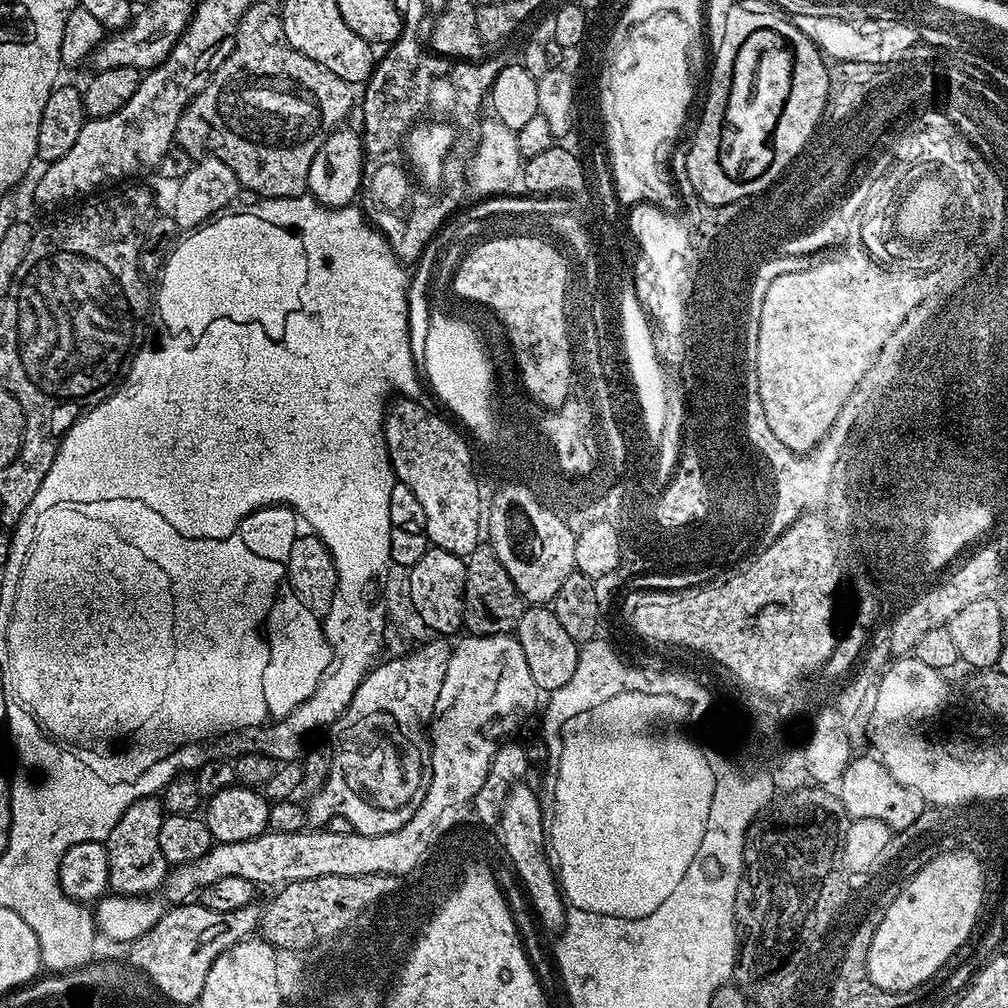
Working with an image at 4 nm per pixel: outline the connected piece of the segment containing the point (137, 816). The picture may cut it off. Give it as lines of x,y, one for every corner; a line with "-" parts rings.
144,796
135,800
118,818
118,826
110,830
106,847
108,849
108,887
122,896
147,896
165,887
170,875
168,859
158,846
158,830
162,830
165,818
164,807
156,796

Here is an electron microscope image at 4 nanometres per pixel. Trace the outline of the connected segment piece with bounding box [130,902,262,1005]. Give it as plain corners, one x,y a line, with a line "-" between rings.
180,902
169,907
149,932
130,944
131,966
149,977
157,993
161,992
176,1004
195,1005
202,994
202,986
206,986
206,974
210,974
214,958
235,949
238,941
251,937
262,919
261,905
256,902
233,912
209,912
203,903
192,903

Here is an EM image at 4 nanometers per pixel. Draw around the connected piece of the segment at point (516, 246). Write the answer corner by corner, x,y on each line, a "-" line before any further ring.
501,236
489,239
482,241
477,248
469,247
465,251
463,259
454,269
450,287
462,299
473,300
474,303
489,308
504,323
525,390
541,404
541,409
555,409
563,405
571,393
568,383
568,340
564,340
564,312
560,312
560,300
564,300
565,287
563,264
560,264
556,252
545,248
544,244
539,244
536,240
503,240

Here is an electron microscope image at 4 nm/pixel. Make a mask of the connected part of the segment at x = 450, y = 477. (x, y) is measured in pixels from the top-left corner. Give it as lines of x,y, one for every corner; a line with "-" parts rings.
400,398
397,399
397,401
398,402
396,405
393,403
391,407
387,409
384,420
384,440
387,443
387,450
390,454
392,469
395,471
397,481
410,487
410,490
414,492
415,498
418,500
418,502
421,503
422,510
425,511
426,515
426,528
429,543
433,547
446,550
447,553
454,554
455,556
461,558
466,558
470,555
470,553
480,546
482,540
482,519
484,516
484,500
481,495
481,490
478,486
478,474
476,467
474,468
474,462
472,460
473,449
471,448
469,441
466,438
465,441
463,436
452,425
448,424
444,419
440,418
438,413
431,412
430,409
423,408
423,406
420,404
415,404
417,401
412,398

